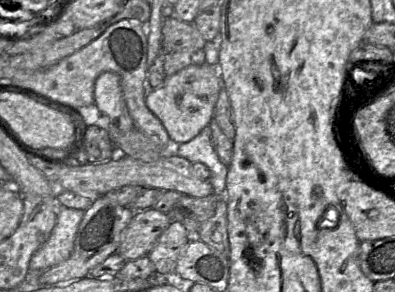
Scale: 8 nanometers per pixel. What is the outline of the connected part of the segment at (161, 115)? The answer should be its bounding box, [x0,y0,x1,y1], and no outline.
[145,65,223,144]

